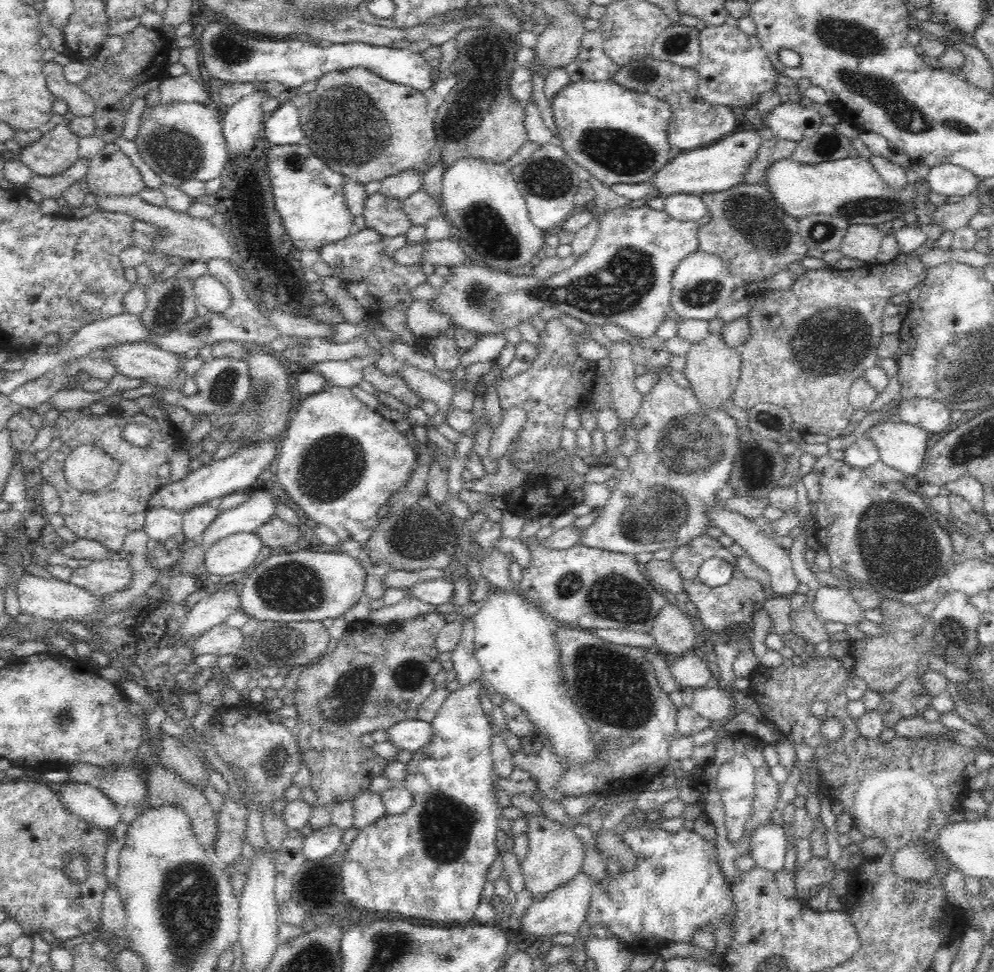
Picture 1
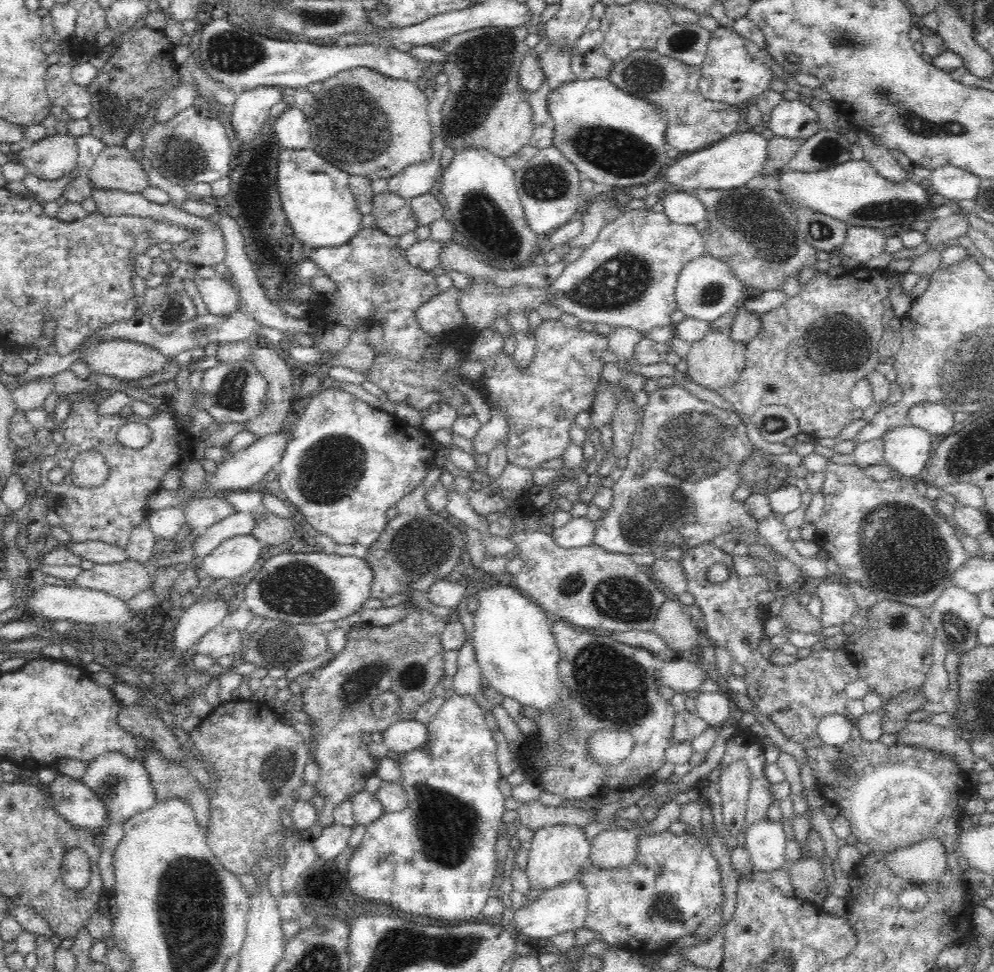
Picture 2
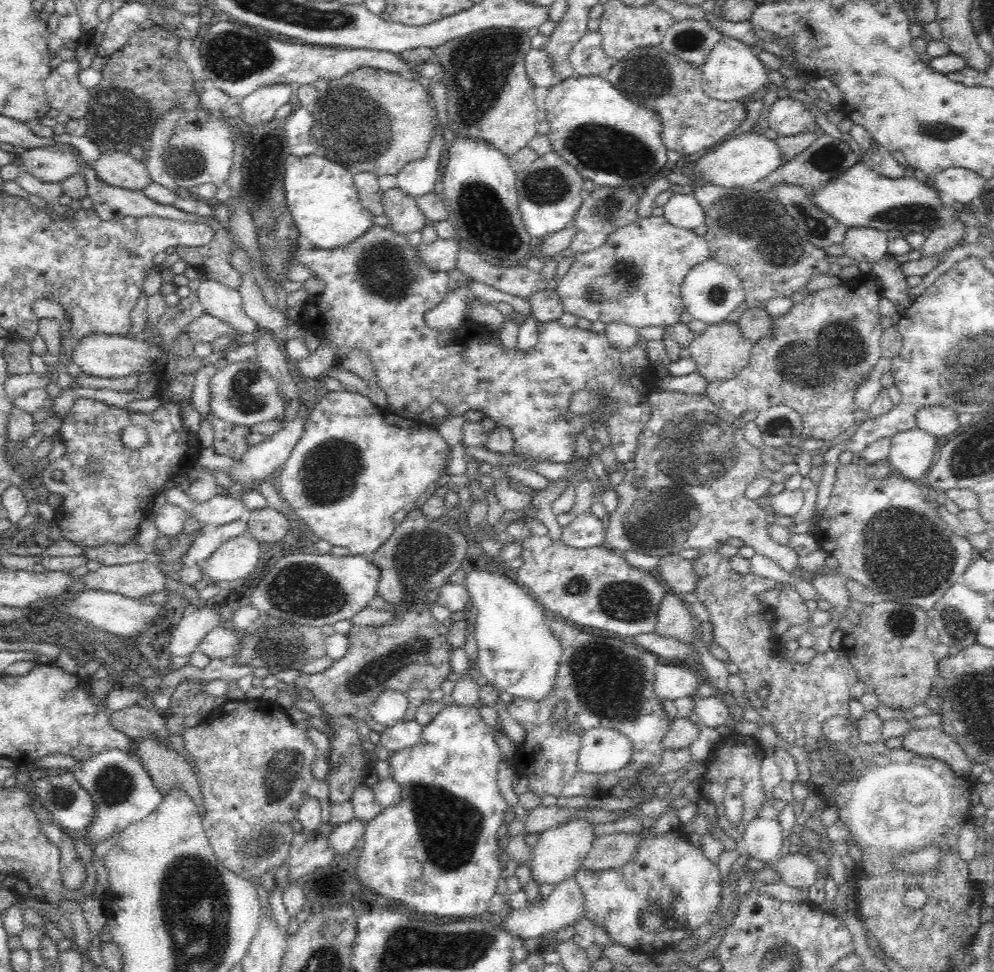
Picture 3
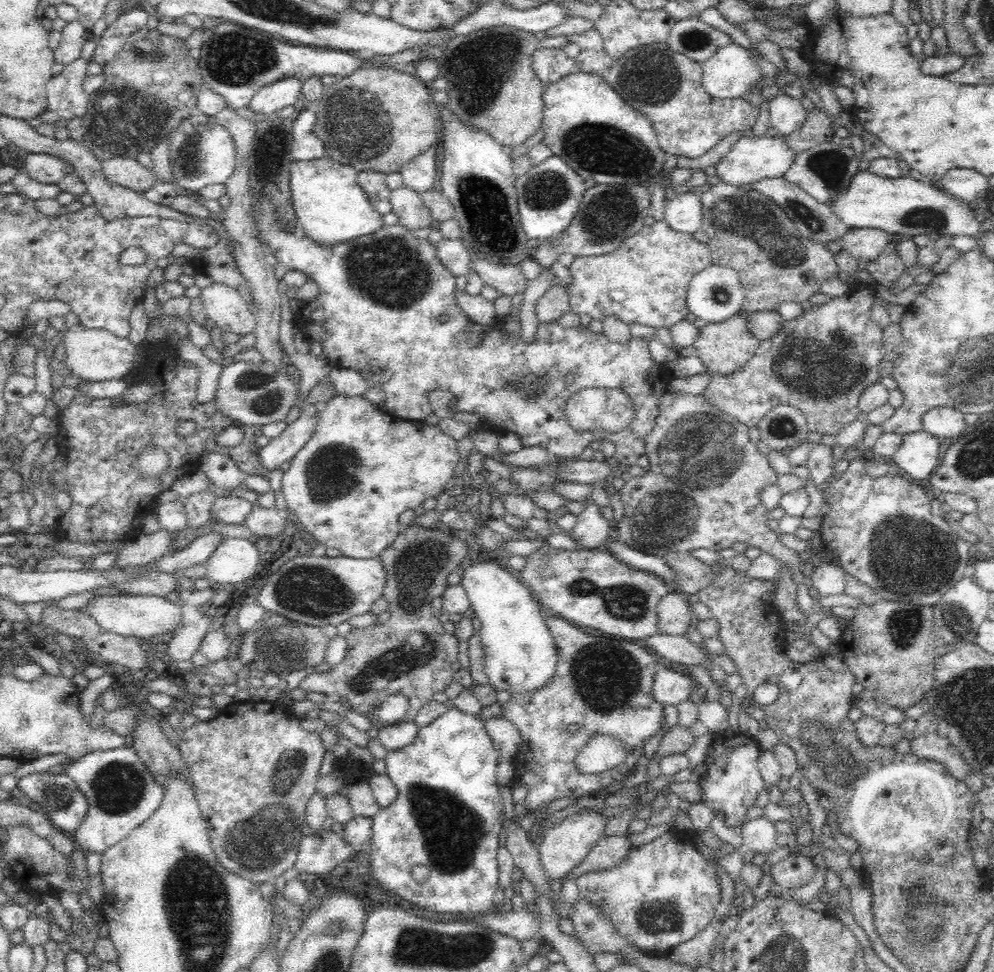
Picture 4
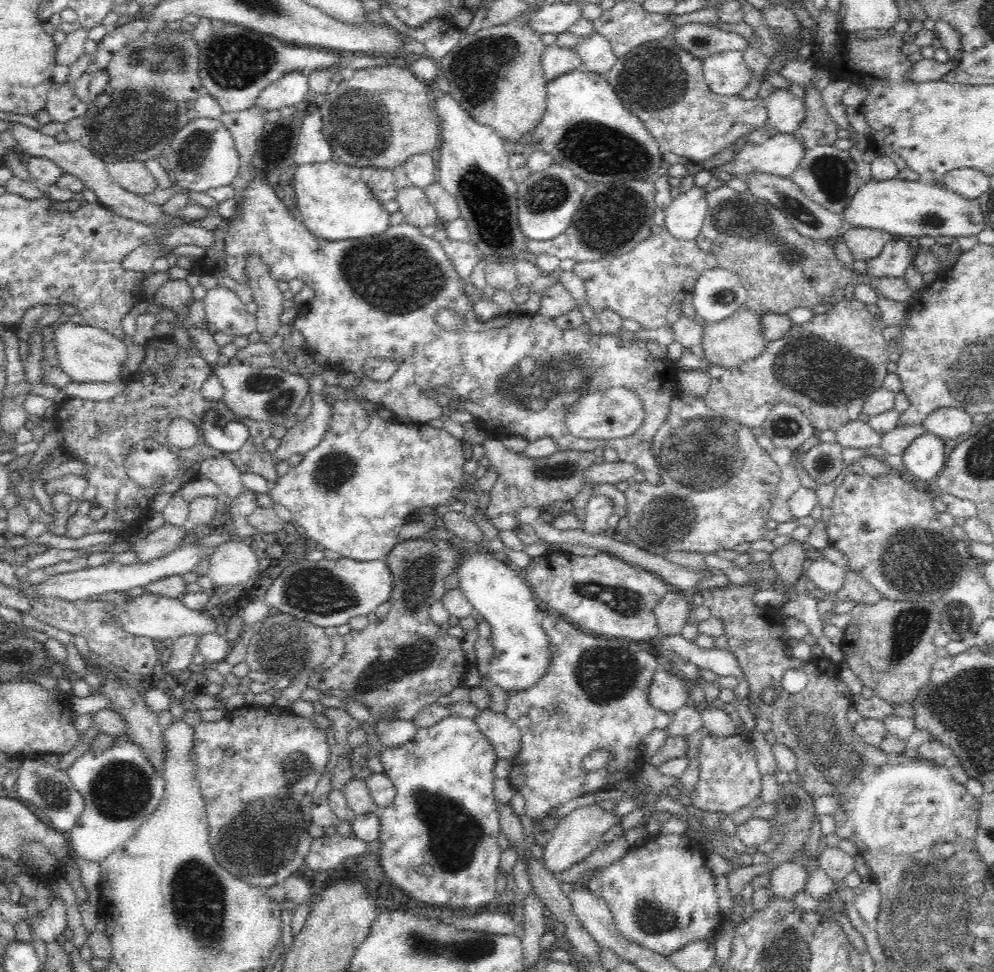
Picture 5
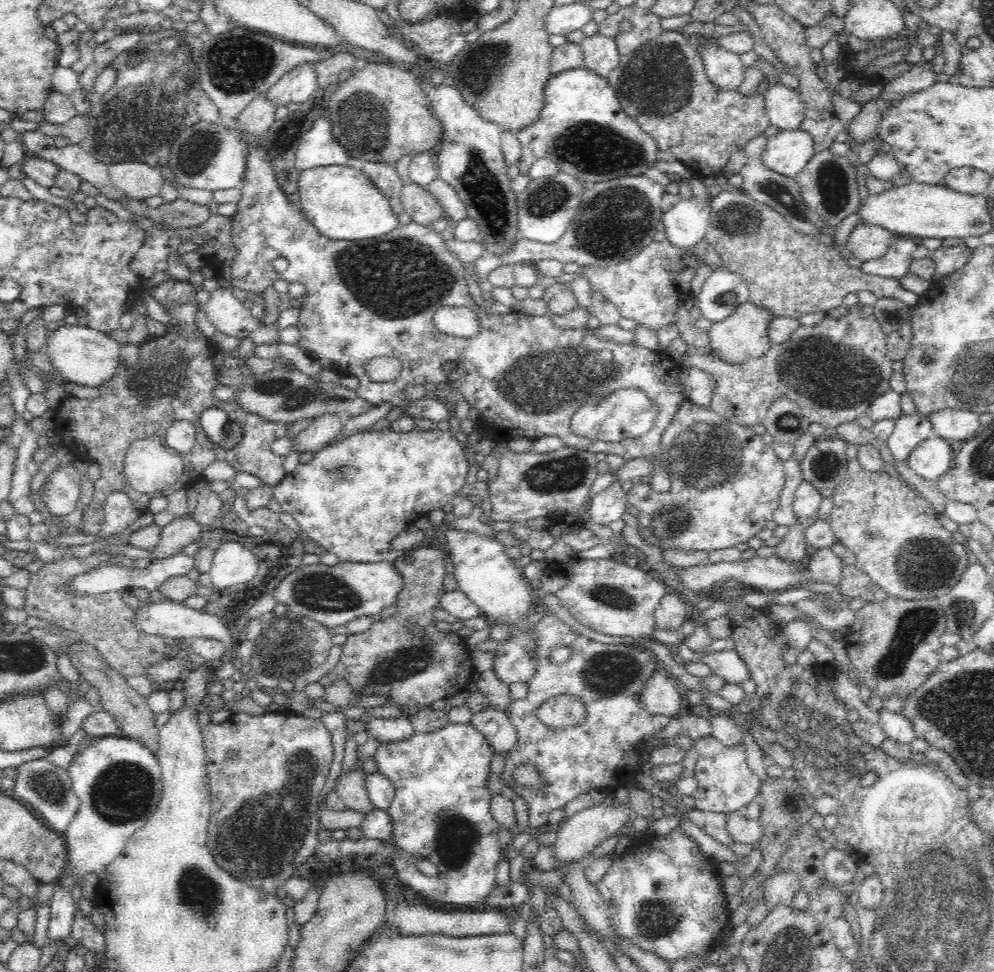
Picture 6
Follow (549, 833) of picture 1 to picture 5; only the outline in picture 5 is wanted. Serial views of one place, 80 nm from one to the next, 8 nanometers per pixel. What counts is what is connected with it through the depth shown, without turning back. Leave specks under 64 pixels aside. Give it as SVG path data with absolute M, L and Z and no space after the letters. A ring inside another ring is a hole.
M587 806L574 809L572 814L560 819L544 848L543 857L546 858L546 869L552 873L562 873L570 869L572 865L583 862L602 844L602 836L614 825L620 824L621 817L612 812L600 808L600 806Z

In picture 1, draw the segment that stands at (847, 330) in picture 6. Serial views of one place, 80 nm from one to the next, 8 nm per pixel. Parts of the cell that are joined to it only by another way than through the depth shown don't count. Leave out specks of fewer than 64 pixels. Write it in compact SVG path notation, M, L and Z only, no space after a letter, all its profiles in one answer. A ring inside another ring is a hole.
M914 258L907 264L900 265L900 263L894 263L894 260L889 263L879 263L871 266L859 267L857 269L838 269L826 267L820 270L806 271L801 277L795 277L795 284L790 290L769 290L769 295L766 295L761 303L758 305L756 297L754 295L746 296L746 299L751 299L755 302L755 305L751 308L751 311L747 314L747 319L750 321L751 333L747 338L747 341L739 346L741 354L741 374L739 377L738 387L734 388L732 392L732 398L736 407L740 410L752 410L753 406L756 406L759 402L765 402L768 404L776 404L776 406L783 406L790 413L793 420L793 428L803 434L824 434L830 439L836 438L842 435L842 430L846 430L849 425L850 416L853 411L849 405L849 391L852 384L866 374L867 370L870 370L876 364L878 360L877 348L880 342L882 332L882 318L884 312L884 306L888 304L889 299L897 294L902 294L914 288L918 282L925 280L927 276L926 269L920 265L920 259Z

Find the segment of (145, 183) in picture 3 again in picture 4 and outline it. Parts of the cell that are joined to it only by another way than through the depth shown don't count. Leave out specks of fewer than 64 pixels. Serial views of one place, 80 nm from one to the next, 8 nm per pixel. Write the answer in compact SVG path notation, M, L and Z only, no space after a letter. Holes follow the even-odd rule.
M112 158L102 162L102 171L111 184L137 191L150 190L156 183L153 172L146 169L137 159Z

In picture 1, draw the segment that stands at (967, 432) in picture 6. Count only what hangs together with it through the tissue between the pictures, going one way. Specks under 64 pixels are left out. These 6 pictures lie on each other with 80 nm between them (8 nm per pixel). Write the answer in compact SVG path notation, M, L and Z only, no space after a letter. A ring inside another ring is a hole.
M910 399L899 406L902 422L918 426L929 434L946 432L950 426L951 410L942 402L925 399Z

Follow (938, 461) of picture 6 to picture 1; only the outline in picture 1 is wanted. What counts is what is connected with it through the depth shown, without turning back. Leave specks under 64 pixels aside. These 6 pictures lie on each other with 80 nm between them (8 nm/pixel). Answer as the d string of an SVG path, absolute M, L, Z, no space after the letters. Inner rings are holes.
M882 423L872 425L864 435L875 442L879 448L879 460L886 466L898 470L909 478L909 482L916 480L924 469L924 454L926 454L926 442L928 435L925 430L908 423Z

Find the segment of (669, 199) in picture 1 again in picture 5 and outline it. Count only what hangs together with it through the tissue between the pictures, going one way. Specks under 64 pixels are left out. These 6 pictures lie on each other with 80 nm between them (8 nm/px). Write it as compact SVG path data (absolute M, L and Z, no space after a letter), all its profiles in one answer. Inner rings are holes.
M694 185L689 191L678 195L664 212L666 226L663 229L681 242L697 243L697 239L702 234L702 228L704 228L706 215L708 214L707 194L708 192L704 187Z

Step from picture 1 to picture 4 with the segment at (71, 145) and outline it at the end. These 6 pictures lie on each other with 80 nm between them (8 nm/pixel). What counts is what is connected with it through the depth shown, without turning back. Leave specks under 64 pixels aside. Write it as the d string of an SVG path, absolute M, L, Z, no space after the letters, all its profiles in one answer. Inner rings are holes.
M29 154L22 169L32 180L40 184L57 184L68 174L71 167L60 158L48 154Z

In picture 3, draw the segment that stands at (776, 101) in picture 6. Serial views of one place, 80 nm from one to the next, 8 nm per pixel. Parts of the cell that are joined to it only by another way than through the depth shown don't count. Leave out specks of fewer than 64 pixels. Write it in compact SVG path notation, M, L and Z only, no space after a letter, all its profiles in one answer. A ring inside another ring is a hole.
M792 97L774 102L768 114L769 128L779 136L795 136L817 126L814 116L804 107L803 102L793 100Z

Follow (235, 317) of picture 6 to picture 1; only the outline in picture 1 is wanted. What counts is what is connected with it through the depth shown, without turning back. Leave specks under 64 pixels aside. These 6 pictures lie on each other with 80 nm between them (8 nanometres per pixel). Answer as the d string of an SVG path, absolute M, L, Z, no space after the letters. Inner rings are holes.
M210 274L193 280L193 290L196 300L206 306L210 313L222 314L232 304L228 287Z

